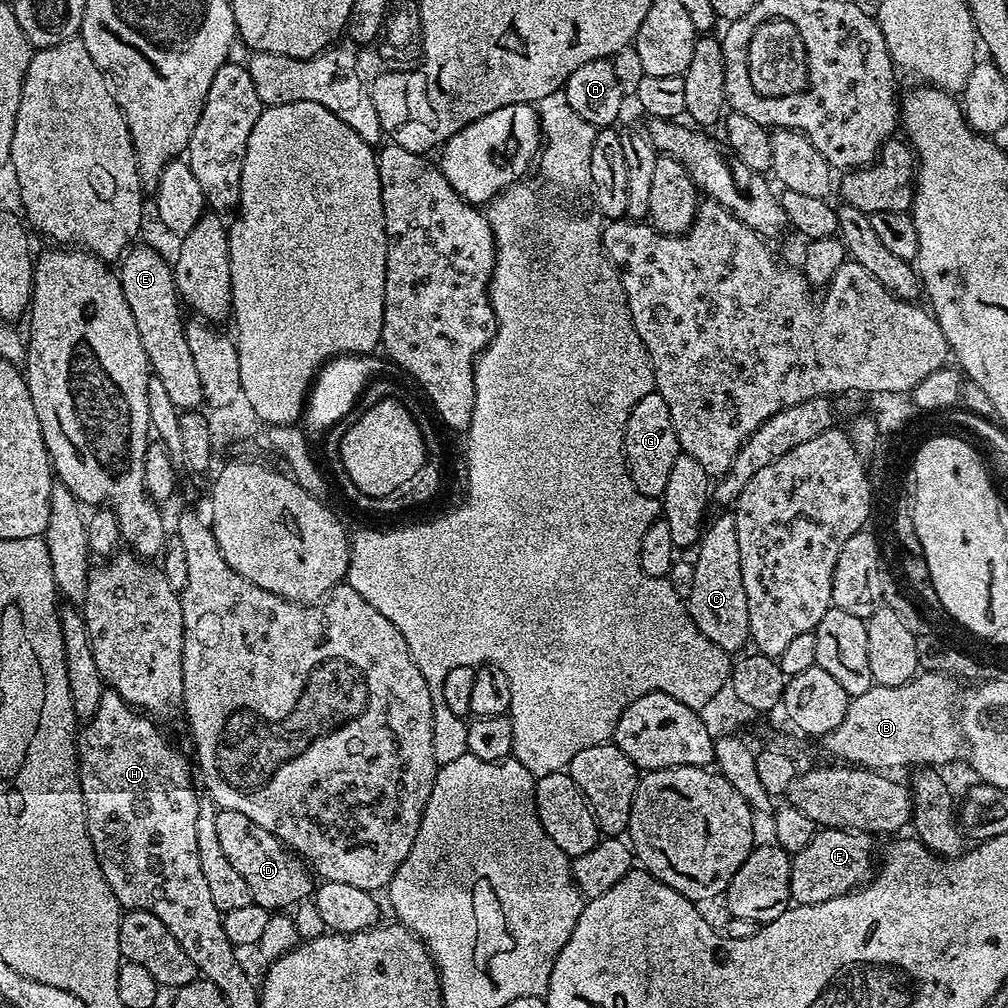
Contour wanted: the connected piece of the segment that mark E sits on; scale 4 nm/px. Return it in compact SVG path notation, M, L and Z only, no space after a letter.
M133 243L132 247L118 261L118 275L122 294L126 294L126 302L130 306L130 314L134 314L134 326L138 326L138 334L142 338L142 350L146 350L148 367L151 375L156 376L170 397L170 402L178 410L196 410L204 404L202 382L198 379L198 370L194 366L194 357L190 354L190 345L186 343L185 317L180 317L182 301L176 290L176 273L173 265L164 261L164 256L156 248L148 244Z

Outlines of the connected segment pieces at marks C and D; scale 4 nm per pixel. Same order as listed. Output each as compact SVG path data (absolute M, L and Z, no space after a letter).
M735 515L720 516L713 524L711 521L705 527L695 552L696 565L692 568L688 596L686 592L690 618L700 633L714 642L714 646L729 654L739 653L739 648L750 640L750 610L746 602L746 586L742 586L742 554L738 554Z
M219 809L214 816L214 830L218 834L218 843L222 845L222 854L226 854L230 866L234 866L234 870L238 870L249 884L252 903L269 910L292 910L313 895L314 876L309 865L285 848L279 838L270 834L270 830L262 830L258 822L250 822L246 814Z

